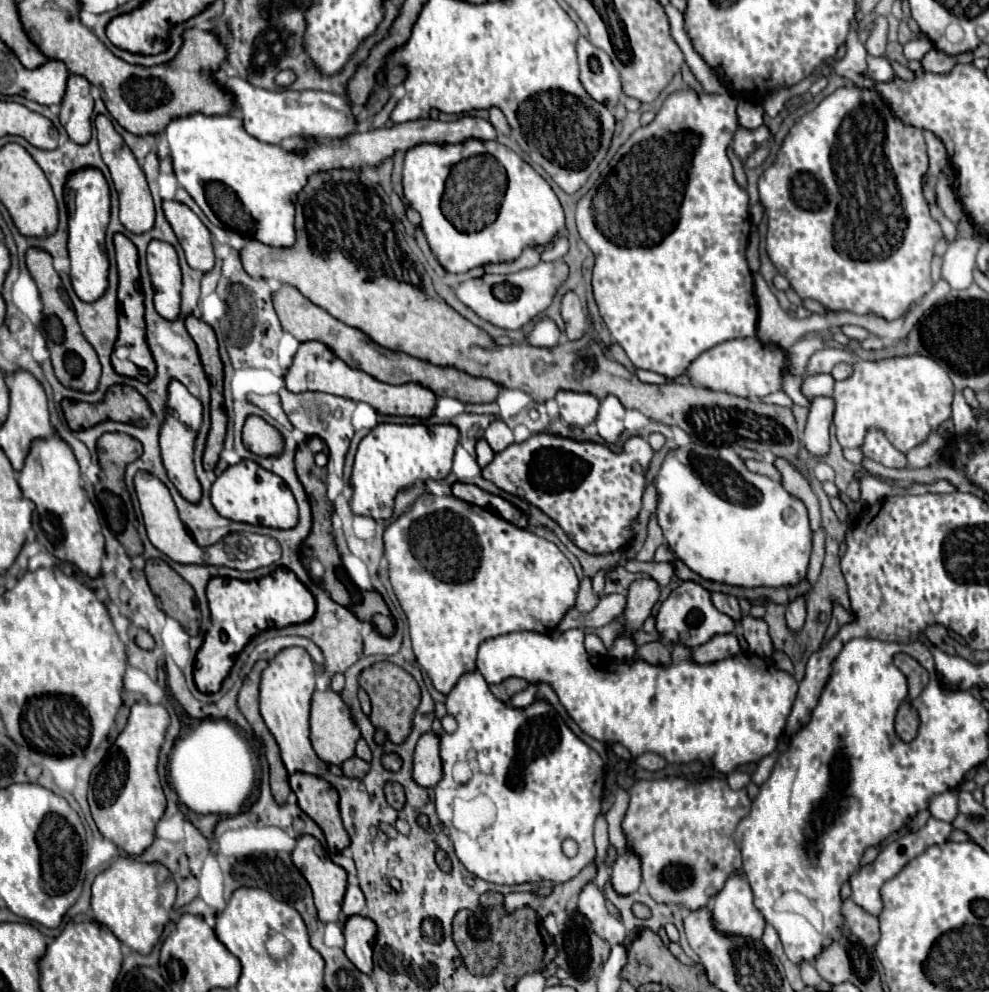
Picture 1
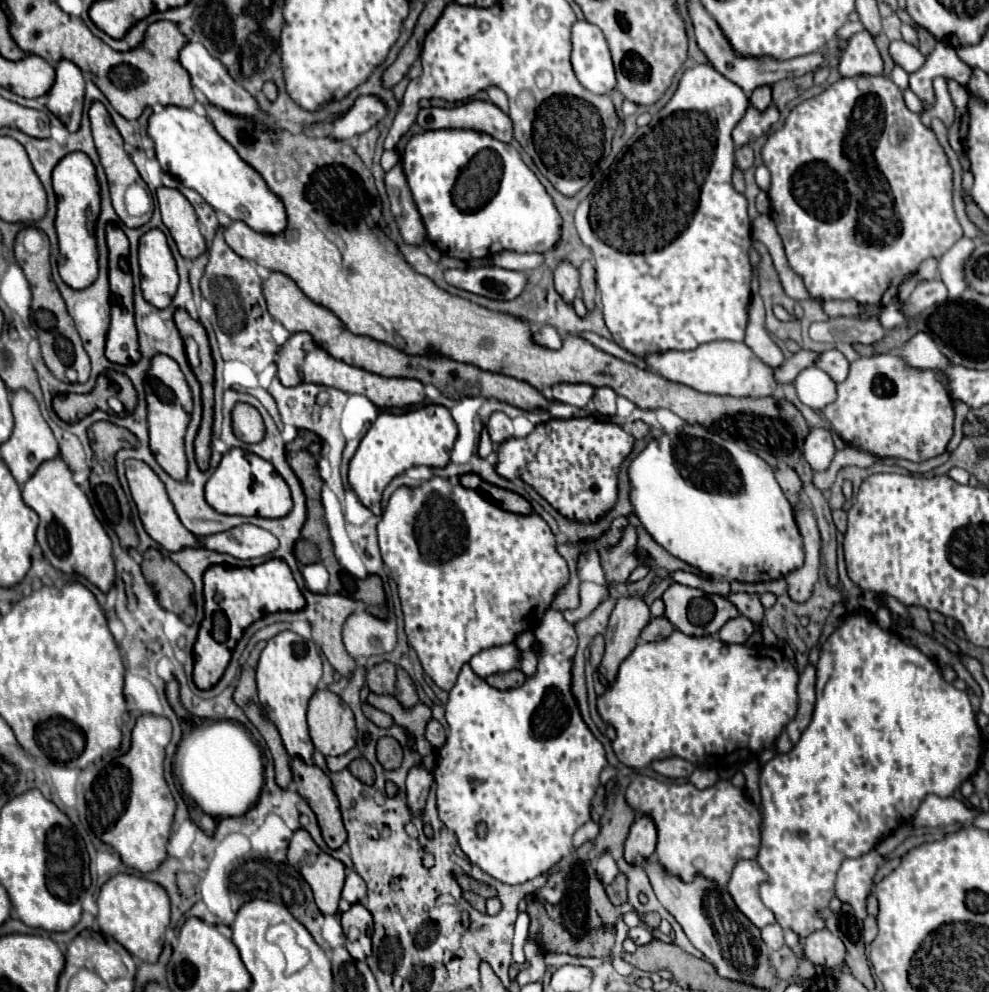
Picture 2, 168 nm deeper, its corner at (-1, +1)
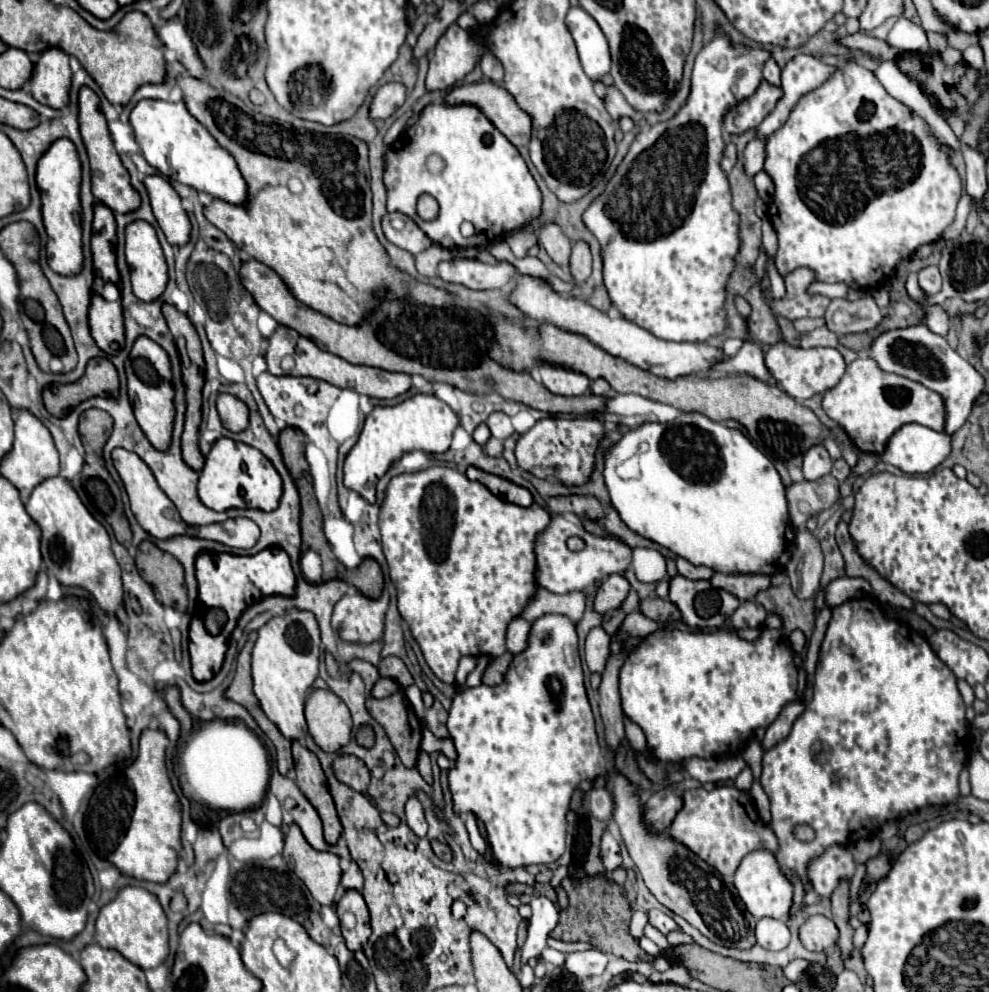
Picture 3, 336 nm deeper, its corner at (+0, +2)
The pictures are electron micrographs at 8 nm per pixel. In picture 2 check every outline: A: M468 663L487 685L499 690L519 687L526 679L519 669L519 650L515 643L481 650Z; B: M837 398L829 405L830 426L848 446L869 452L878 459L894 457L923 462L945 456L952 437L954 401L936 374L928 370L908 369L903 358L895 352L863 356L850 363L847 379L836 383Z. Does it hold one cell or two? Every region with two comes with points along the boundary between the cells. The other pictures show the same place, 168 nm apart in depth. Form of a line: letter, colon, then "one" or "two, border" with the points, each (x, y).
A: two, border (518, 669), (492, 673), (483, 678)
B: one

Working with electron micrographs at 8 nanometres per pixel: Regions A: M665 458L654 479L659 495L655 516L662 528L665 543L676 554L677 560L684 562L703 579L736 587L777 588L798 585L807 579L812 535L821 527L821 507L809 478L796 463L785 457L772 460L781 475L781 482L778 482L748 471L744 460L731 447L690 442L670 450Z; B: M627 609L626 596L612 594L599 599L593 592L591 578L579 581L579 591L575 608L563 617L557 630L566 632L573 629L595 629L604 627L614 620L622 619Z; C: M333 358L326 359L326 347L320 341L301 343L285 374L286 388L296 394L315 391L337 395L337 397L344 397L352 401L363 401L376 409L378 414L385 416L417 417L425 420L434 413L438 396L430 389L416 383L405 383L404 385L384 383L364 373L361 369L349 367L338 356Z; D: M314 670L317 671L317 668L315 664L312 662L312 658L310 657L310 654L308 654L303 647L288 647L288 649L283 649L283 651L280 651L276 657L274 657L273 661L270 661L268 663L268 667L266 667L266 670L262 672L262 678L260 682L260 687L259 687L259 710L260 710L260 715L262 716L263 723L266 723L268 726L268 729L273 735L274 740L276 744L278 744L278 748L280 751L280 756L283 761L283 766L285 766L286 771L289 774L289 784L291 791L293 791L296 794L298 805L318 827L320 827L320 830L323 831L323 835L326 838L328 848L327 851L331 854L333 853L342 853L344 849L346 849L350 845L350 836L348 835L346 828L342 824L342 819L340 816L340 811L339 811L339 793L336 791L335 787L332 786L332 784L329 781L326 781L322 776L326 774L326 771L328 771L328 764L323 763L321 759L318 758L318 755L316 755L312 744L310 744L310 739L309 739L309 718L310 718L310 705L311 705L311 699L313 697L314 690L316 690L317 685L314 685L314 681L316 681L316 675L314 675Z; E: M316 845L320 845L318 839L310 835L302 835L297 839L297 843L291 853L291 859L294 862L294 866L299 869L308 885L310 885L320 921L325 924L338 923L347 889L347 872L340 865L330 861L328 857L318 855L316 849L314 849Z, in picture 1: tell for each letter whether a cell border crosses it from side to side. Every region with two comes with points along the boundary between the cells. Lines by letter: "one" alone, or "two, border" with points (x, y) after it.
A: two, border (781, 482), (790, 493), (803, 502), (807, 509), (810, 528), (813, 532)
B: two, border (598, 599), (594, 607), (587, 612), (582, 612), (575, 608)
C: one
D: two, border (289, 776), (299, 771), (321, 777)
E: one

